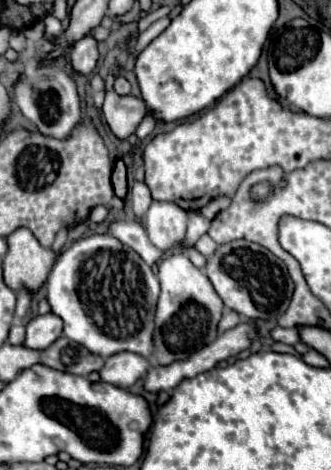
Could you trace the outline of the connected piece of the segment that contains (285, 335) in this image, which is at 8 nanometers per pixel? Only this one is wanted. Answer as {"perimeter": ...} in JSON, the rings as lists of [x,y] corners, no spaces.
{"perimeter":[[[277,326],[273,332],[271,332],[273,340],[277,342],[283,342],[283,344],[297,344],[301,338],[299,338],[299,328],[281,328]]]}

